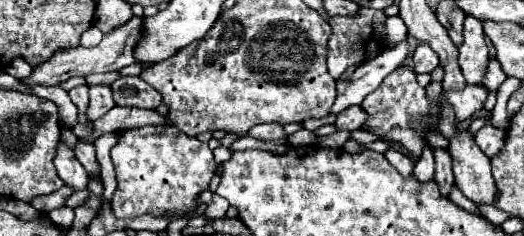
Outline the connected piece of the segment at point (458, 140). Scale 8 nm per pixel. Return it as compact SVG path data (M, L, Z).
M444 106L444 118L440 124L440 130L444 136L450 136L450 156L452 156L452 168L454 168L454 176L456 176L456 186L460 188L460 192L470 198L476 204L494 204L496 196L498 196L498 188L494 184L492 172L490 172L490 160L482 154L482 150L476 146L474 138L468 132L456 134L456 122L454 122L454 112L450 110L450 106Z

